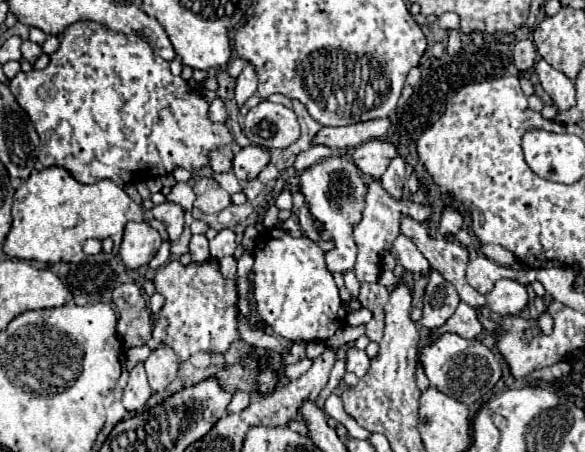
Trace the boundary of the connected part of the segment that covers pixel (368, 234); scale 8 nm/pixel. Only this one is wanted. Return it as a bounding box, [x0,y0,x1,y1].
[354,181,432,282]

